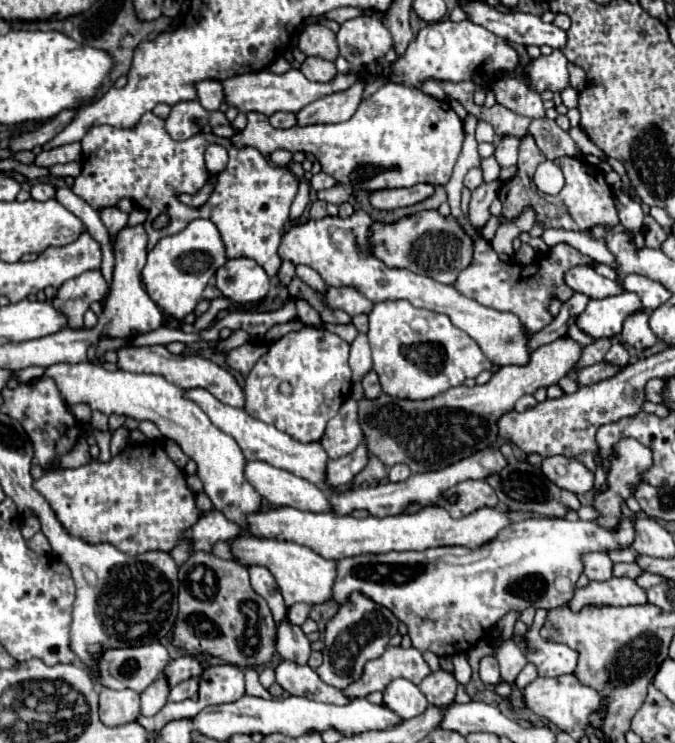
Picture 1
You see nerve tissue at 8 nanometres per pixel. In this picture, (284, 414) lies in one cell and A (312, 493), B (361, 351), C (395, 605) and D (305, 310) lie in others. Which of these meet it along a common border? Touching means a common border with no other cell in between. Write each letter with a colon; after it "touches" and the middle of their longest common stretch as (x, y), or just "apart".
A: apart
B: touches (349, 364)
C: apart
D: touches (313, 326)

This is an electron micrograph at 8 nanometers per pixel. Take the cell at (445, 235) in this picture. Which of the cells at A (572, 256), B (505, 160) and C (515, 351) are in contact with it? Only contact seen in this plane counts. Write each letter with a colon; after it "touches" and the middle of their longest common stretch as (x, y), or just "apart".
A: touches (469, 264)
B: apart
C: touches (401, 267)

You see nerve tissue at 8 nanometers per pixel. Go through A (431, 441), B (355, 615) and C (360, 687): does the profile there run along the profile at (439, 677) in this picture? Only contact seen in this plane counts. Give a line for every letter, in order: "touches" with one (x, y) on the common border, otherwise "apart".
A: apart
B: apart
C: touches (424, 677)

